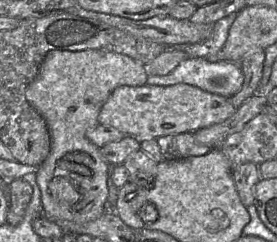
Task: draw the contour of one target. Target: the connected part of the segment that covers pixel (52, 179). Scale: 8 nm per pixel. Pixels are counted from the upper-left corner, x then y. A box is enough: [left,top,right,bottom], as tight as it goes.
[24,50,147,223]

